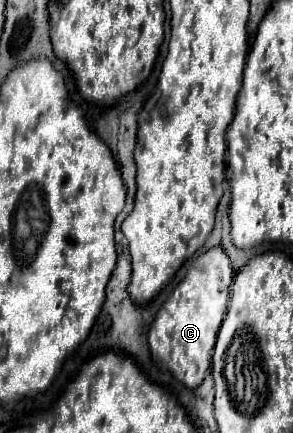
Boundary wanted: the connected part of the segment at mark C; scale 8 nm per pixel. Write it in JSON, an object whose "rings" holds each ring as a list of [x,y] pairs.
{"rings":[[[222,247],[208,249],[204,255],[192,261],[186,277],[164,301],[148,331],[150,351],[158,367],[172,371],[172,375],[188,389],[198,387],[210,369],[216,335],[226,315],[232,277],[234,269]]]}

